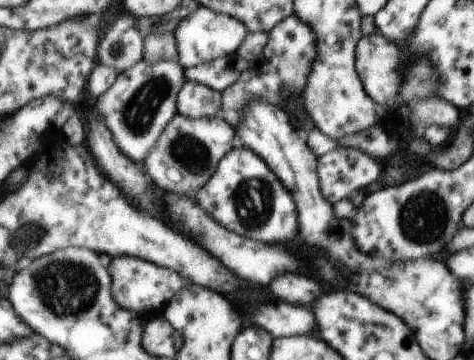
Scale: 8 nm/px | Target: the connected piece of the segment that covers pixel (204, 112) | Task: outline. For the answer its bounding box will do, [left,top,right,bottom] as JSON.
[177,81,223,119]

